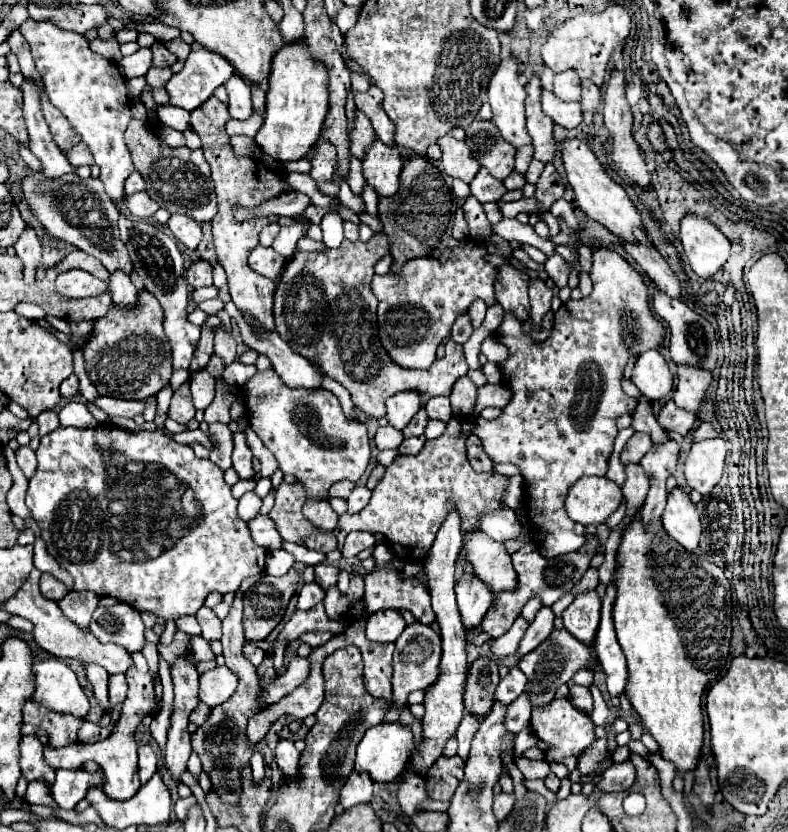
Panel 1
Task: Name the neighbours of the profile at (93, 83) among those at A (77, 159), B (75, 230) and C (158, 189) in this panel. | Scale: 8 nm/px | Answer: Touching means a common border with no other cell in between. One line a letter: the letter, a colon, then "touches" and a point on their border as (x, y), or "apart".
A: touches (89, 150)
B: touches (106, 191)
C: touches (127, 145)

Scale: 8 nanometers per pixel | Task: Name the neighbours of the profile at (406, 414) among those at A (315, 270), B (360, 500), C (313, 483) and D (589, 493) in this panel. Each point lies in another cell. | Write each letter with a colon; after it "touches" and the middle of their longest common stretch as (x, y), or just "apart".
A: touches (398, 393)
B: apart
C: apart
D: apart

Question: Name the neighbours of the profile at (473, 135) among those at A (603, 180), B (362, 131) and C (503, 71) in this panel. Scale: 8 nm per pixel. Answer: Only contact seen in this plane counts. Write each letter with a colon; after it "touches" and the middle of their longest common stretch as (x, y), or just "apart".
A: apart
B: apart
C: touches (501, 136)

